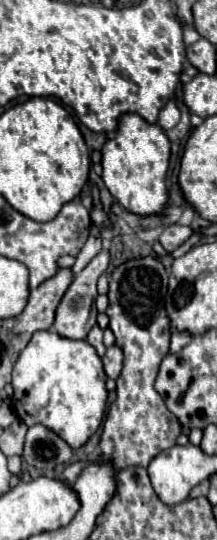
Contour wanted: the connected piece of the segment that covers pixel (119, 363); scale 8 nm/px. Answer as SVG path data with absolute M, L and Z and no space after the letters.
M113 345L113 347L107 349L107 353L103 357L103 365L105 365L107 377L111 377L111 379L119 377L121 367L123 367L123 353L121 353L121 349L117 345Z

